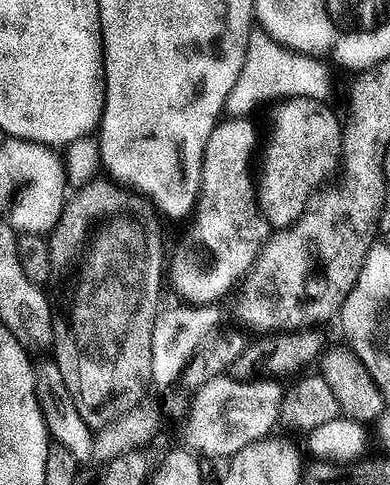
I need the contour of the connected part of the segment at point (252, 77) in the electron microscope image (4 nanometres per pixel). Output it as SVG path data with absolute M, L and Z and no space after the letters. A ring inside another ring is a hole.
M253 27L247 38L247 58L243 58L243 70L239 70L239 78L235 78L235 86L231 86L231 94L227 94L225 99L225 112L230 117L248 117L253 114L249 112L268 100L280 102L296 96L325 100L329 92L329 74L317 60L320 59L304 51L287 50L285 45L267 35L264 28Z

